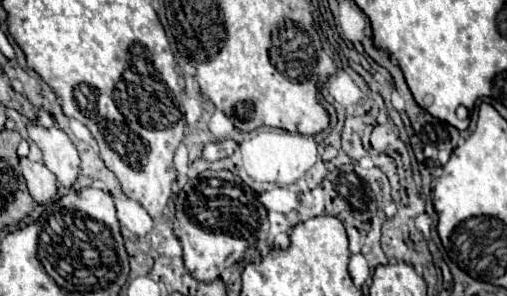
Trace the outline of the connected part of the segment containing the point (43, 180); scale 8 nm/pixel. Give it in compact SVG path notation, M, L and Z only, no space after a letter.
M27 157L21 159L21 171L27 181L31 197L39 205L49 205L53 197L57 195L57 179L55 175L43 165L43 163L33 163Z

